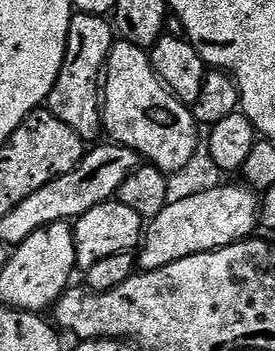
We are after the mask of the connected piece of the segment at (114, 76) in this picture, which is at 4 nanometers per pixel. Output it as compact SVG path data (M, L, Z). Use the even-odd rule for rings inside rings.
M122 39L111 46L105 66L105 80L101 85L101 108L103 128L106 136L114 144L129 147L138 153L144 162L156 165L165 174L173 174L187 164L201 142L200 126L191 114L190 108L183 105L161 83L161 79L151 66L151 54L148 50L137 47Z

